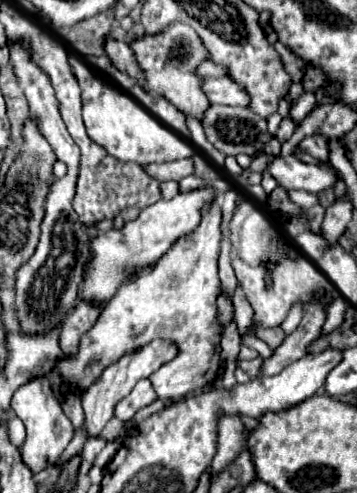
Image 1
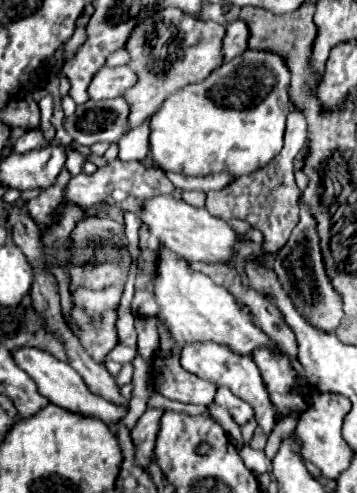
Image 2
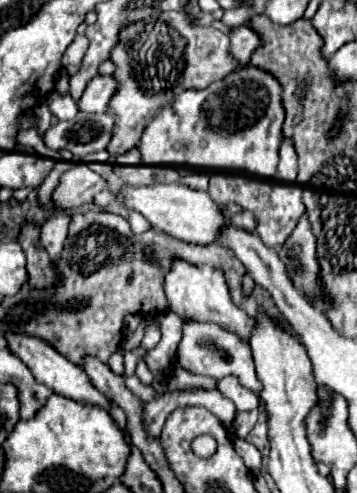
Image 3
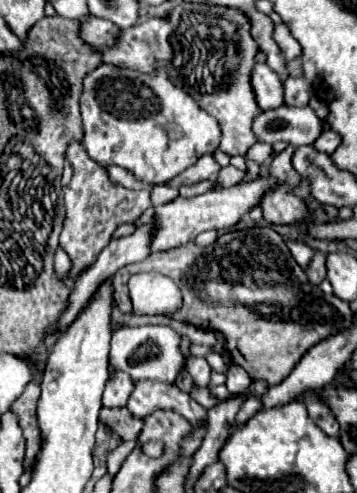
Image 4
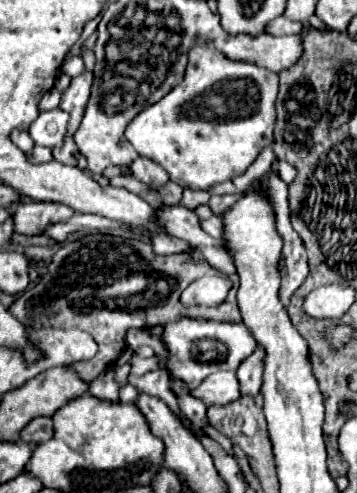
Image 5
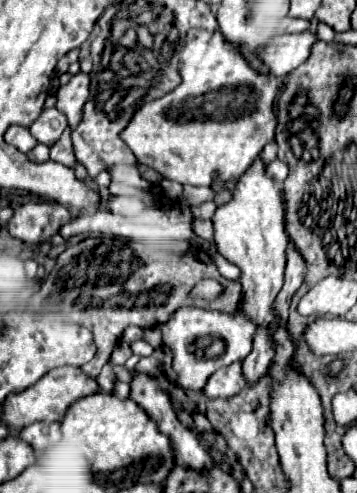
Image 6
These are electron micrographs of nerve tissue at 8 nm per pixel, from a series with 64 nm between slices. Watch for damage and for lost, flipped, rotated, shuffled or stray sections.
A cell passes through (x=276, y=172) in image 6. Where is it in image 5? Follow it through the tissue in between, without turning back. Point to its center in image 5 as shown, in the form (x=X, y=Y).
(x=288, y=174)

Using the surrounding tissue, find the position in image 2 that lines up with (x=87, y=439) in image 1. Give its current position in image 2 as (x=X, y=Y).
(x=275, y=443)

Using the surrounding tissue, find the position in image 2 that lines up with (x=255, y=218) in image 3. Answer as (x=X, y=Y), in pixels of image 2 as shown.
(x=253, y=234)

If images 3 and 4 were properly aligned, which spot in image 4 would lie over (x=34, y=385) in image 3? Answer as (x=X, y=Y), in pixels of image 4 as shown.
(x=323, y=395)

